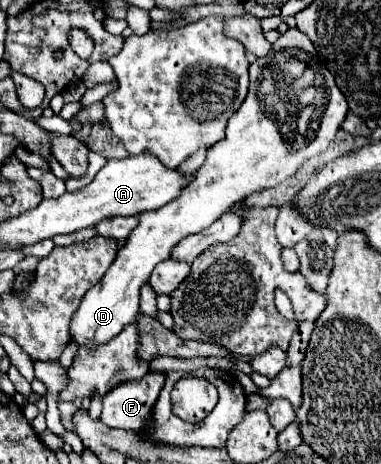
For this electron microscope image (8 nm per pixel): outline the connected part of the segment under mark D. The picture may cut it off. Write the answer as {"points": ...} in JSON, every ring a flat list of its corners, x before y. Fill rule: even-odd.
{"points":[[290,28,272,44,272,50,266,56,250,64,250,92,238,112,230,116,226,138,208,148,204,164,194,172,178,198,154,212,142,212,138,216,140,224,126,238,104,278,86,292,80,308,74,312,70,322,72,342,90,350,120,334,124,326,136,320,140,286,150,278,158,262,170,258,172,248,182,238,208,228,218,216,254,192,278,186,294,176,308,158,322,154,330,146,348,114,348,102,334,84,334,76,330,76,326,66,318,60,314,44,308,44,310,39,304,33],[306,74,314,76,310,84,304,80],[316,78,318,94,314,94],[318,96,324,110,322,114,310,114,310,132,304,132,298,128,298,120,304,106,318,100]]}

